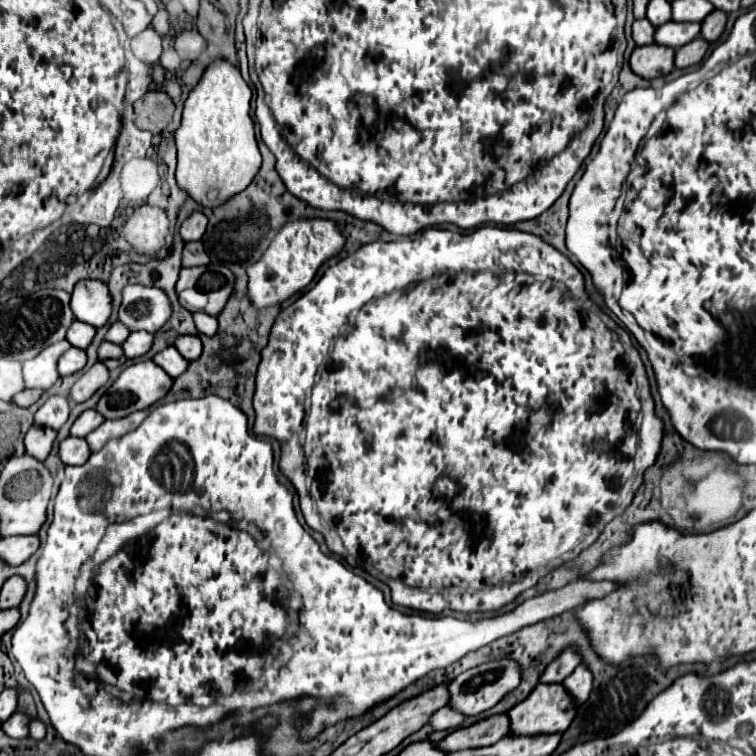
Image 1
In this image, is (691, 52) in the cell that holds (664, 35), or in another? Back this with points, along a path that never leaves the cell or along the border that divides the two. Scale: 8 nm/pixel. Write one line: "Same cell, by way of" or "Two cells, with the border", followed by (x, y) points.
Two cells, with the border (675, 50), (683, 45), (687, 45), (687, 43), (700, 36)

